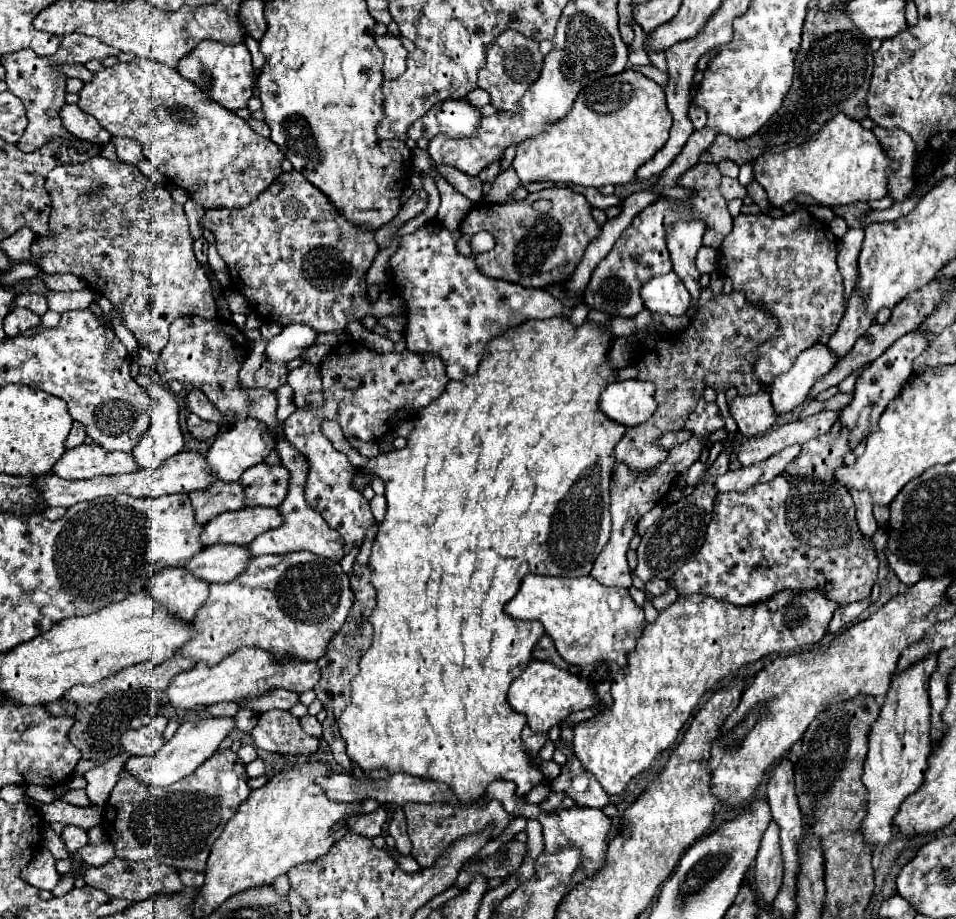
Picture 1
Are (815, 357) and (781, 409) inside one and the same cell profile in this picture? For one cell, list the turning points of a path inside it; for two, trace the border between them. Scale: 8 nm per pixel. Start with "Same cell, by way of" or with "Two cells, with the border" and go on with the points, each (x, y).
Same cell, by way of (803, 383)

